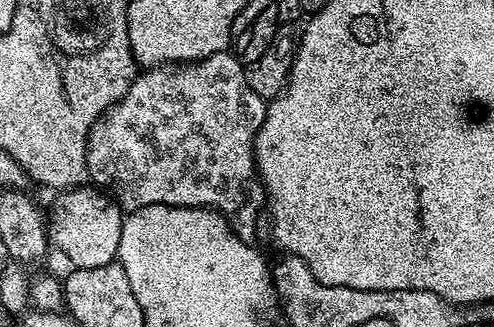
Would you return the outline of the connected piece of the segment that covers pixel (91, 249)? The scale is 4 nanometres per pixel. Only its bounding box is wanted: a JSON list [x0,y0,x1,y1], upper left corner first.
[47,186,124,269]

